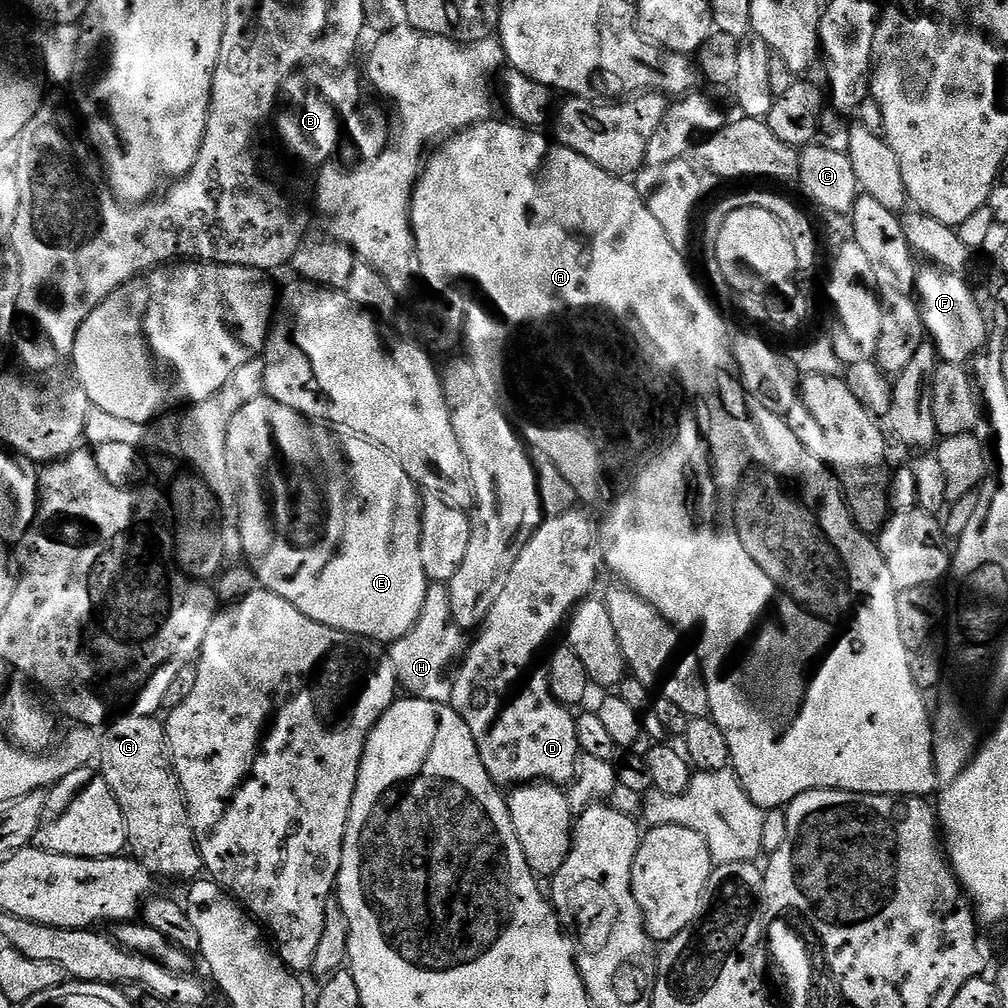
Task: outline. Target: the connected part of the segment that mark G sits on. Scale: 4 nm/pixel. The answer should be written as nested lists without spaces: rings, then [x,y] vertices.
[[[127,715],[118,717],[116,721],[113,719],[103,729],[98,761],[99,775],[104,777],[106,786],[110,786],[118,806],[124,812],[128,831],[127,851],[131,859],[137,860],[153,878],[160,879],[161,876],[164,880],[191,882],[202,872],[200,847],[196,845],[196,834],[188,817],[188,807],[184,801],[184,791],[180,788],[180,779],[176,776],[172,757],[168,754],[167,727],[154,716]]]

